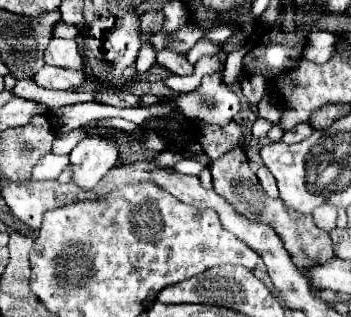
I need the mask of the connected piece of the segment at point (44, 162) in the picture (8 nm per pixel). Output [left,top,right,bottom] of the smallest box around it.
[26,154,68,182]

